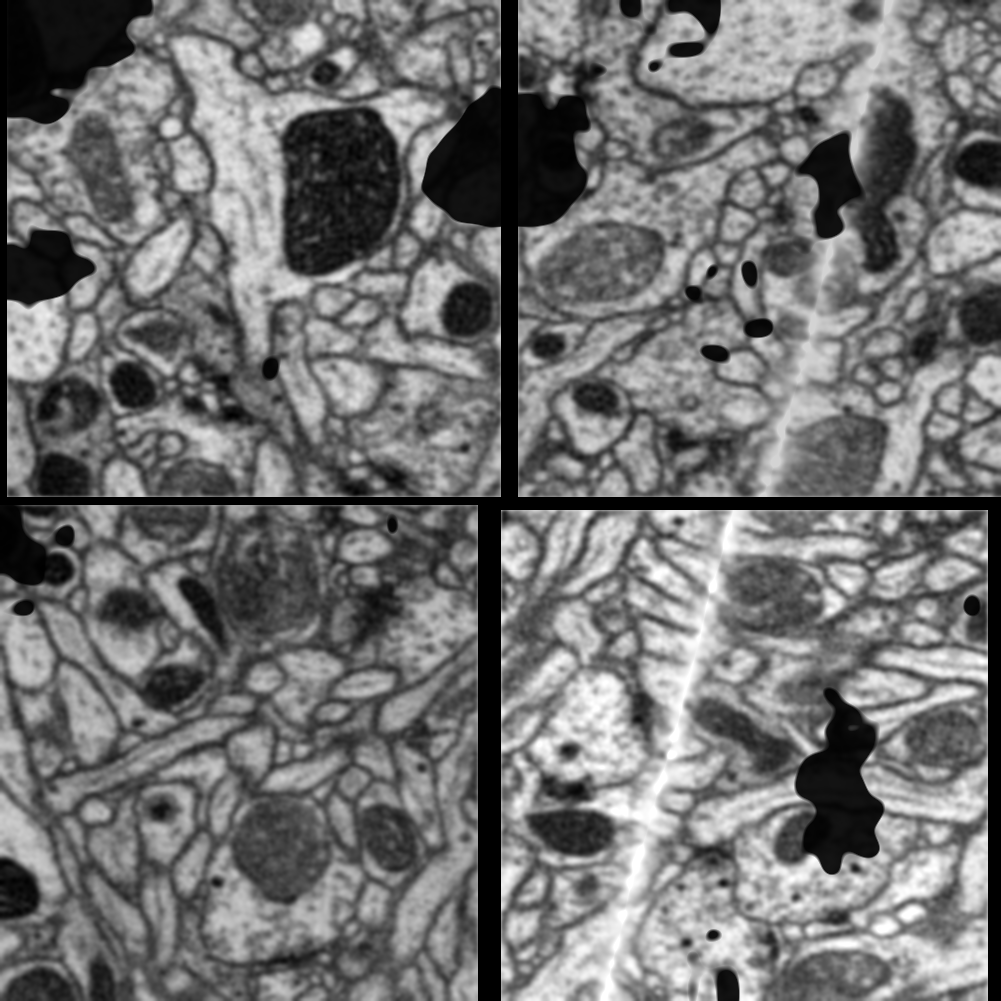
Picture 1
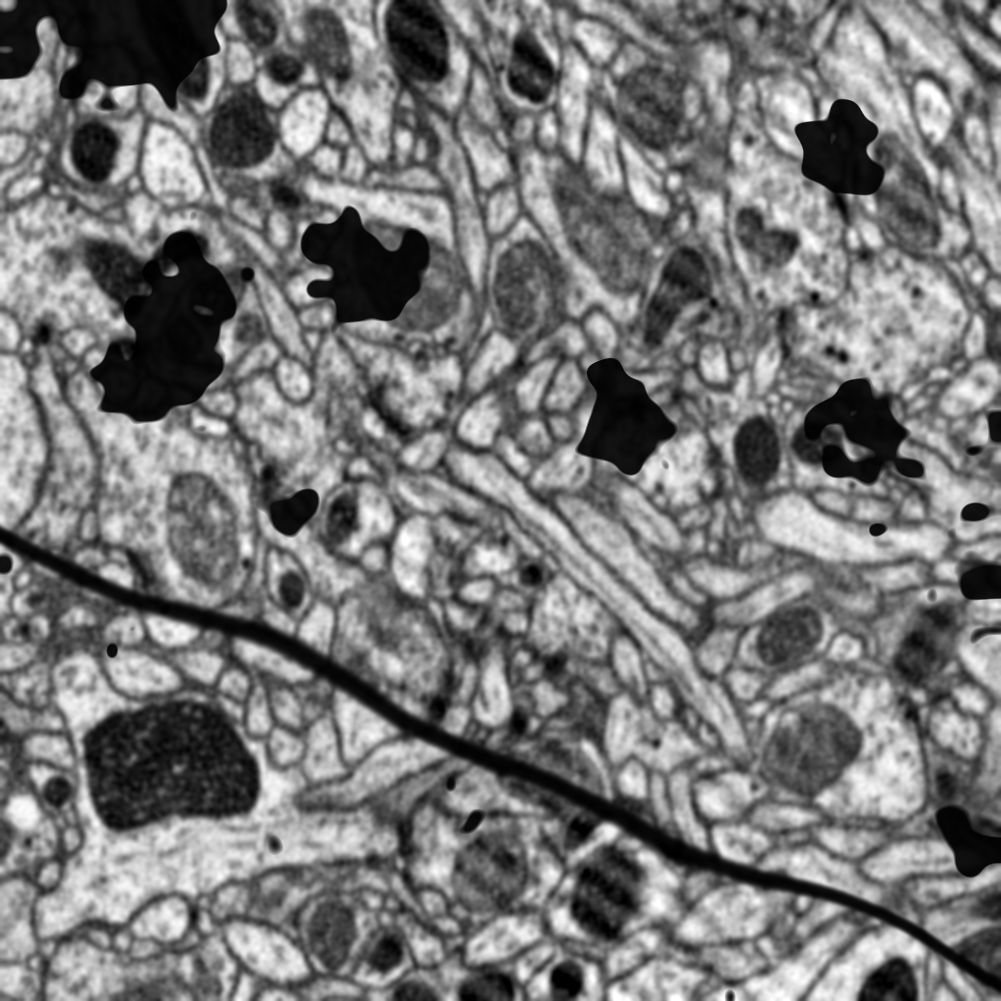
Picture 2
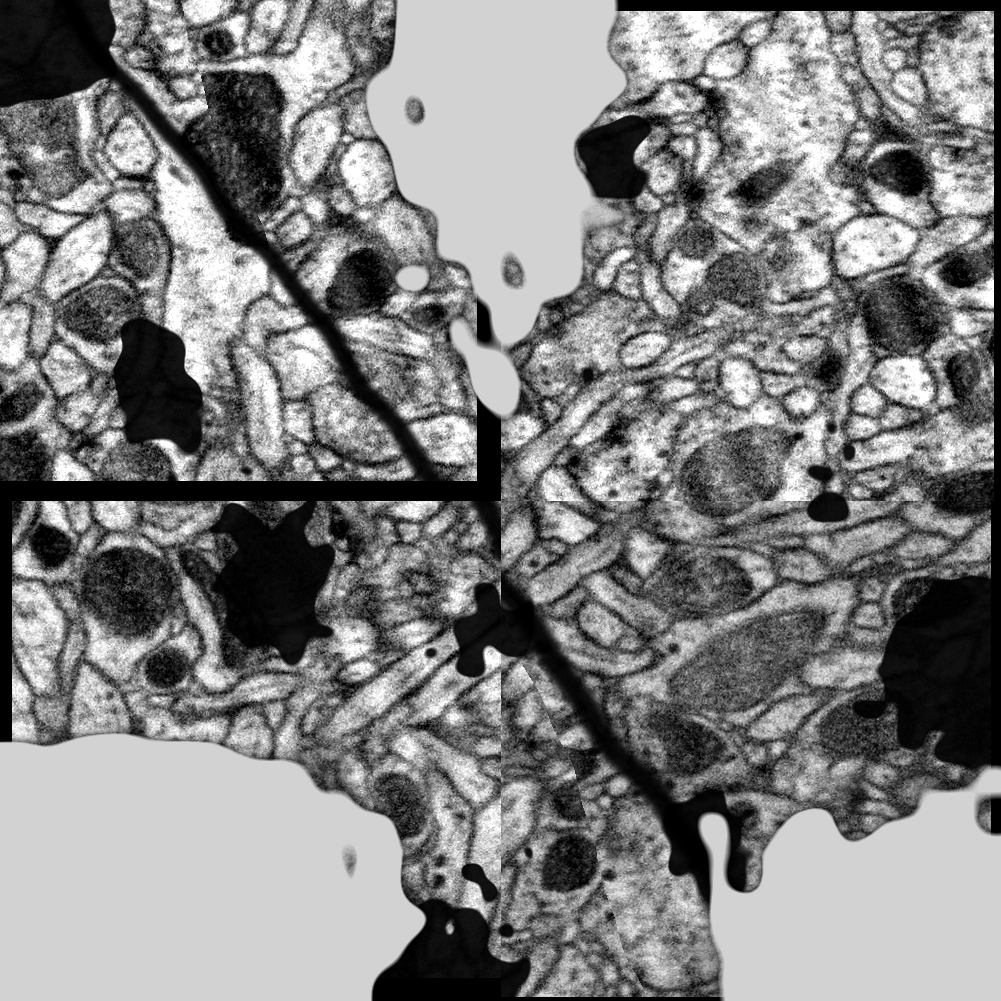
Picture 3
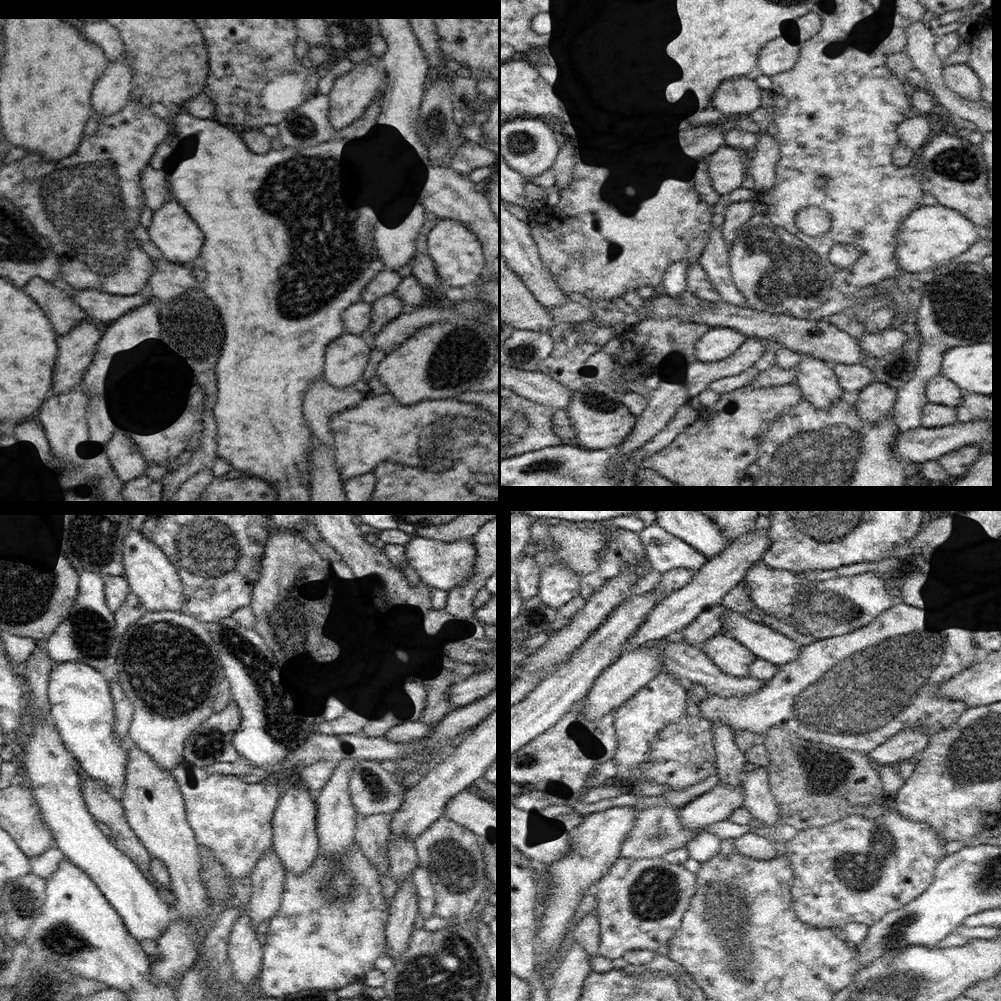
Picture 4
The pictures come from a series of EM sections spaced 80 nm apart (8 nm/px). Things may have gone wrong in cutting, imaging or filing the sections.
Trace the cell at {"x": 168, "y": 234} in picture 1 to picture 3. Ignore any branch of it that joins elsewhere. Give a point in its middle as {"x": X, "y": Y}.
{"x": 77, "y": 259}

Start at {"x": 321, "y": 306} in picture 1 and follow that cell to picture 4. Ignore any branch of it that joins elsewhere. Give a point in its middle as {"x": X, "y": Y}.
{"x": 346, "y": 359}

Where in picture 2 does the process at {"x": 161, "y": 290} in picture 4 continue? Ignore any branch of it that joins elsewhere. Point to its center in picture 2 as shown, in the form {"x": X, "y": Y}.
{"x": 231, "y": 900}

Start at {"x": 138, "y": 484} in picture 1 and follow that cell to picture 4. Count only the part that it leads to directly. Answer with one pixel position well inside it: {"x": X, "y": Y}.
{"x": 154, "y": 579}

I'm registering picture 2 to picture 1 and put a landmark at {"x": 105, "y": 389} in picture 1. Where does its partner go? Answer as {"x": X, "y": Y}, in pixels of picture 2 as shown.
{"x": 388, "y": 980}

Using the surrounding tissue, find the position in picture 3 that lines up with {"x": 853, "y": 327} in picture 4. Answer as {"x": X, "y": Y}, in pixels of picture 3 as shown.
{"x": 783, "y": 334}

